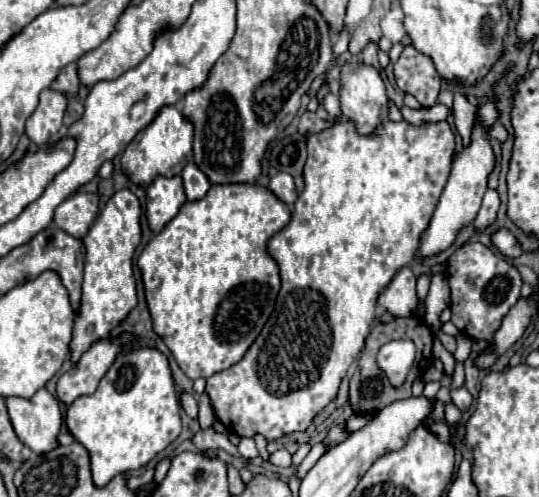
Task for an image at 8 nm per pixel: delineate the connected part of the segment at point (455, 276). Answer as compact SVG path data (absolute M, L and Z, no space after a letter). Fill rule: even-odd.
M464 243L462 247L454 249L454 253L448 259L448 267L446 267L446 277L448 277L448 285L452 289L452 323L470 339L484 339L484 341L492 341L492 333L500 327L502 317L506 315L506 311L518 301L520 297L520 287L522 287L522 279L520 273L514 265L510 265L506 259L498 257L490 247L482 245L482 243Z

